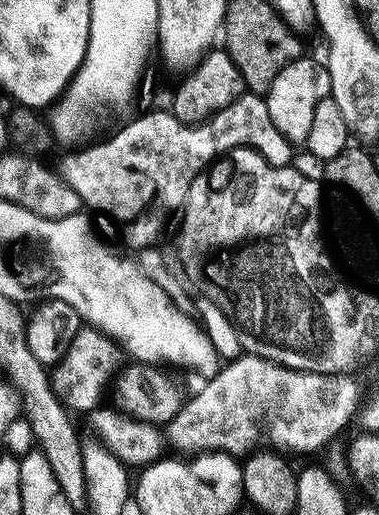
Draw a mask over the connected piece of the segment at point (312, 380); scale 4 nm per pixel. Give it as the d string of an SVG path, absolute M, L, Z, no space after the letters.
M243 353L239 358L223 365L212 379L202 384L195 396L188 398L178 413L165 425L165 439L176 447L179 453L210 453L221 451L225 455L246 456L254 452L263 441L271 449L288 447L311 455L319 451L347 423L351 410L358 403L359 391L351 375L318 375L308 371L294 371L291 367L280 367L259 355Z

